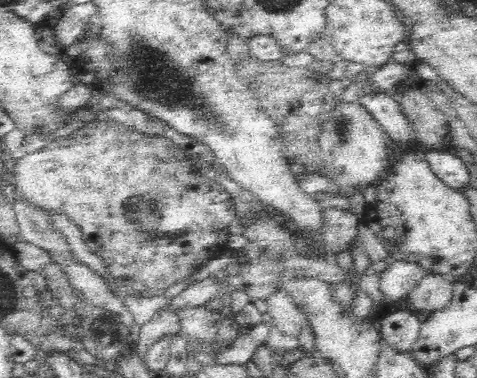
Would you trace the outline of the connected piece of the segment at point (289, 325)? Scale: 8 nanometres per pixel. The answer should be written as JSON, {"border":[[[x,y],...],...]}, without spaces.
{"border":[[[282,291],[274,292],[267,299],[268,316],[272,319],[273,325],[278,329],[280,335],[299,337],[303,329],[304,315],[291,299],[287,298]]]}

